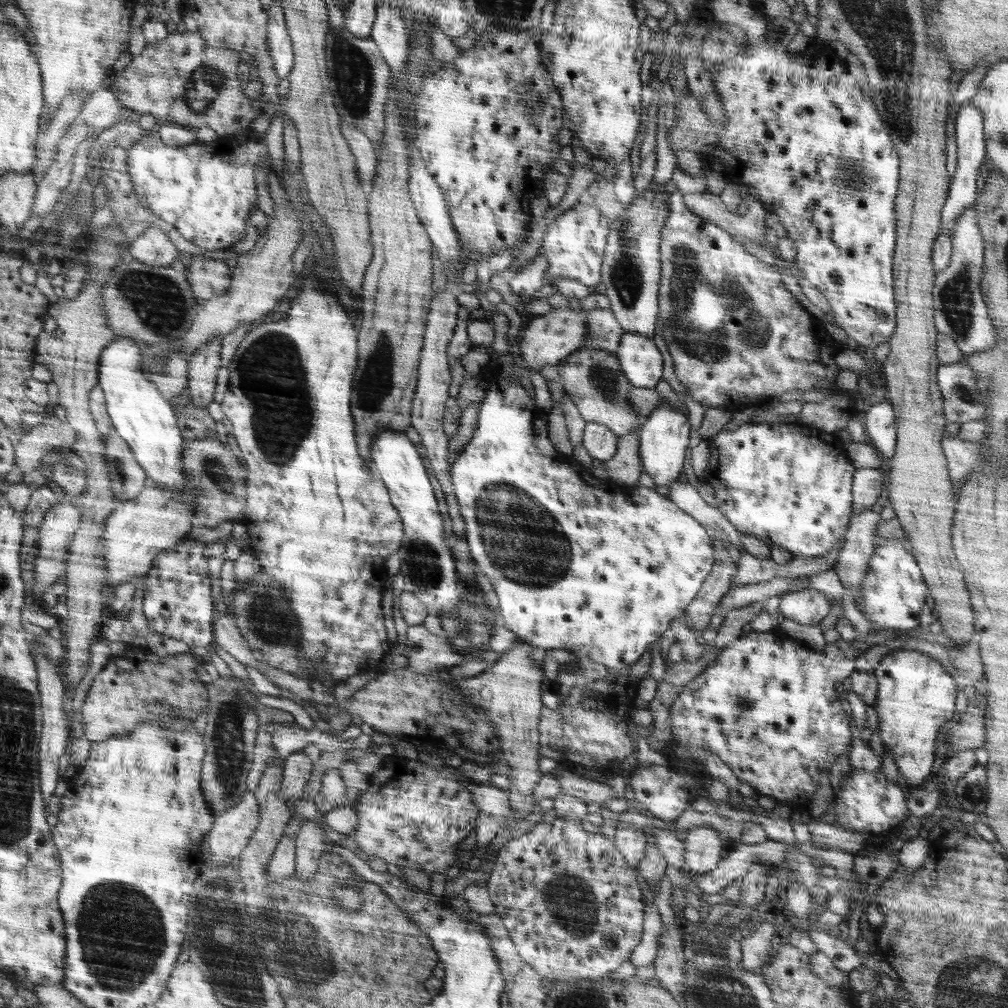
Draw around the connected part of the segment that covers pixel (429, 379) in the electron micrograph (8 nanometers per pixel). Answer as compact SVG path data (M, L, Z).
M444 289L436 293L437 299L434 300L430 308L429 323L426 325L425 348L422 351L421 375L418 376L418 388L416 398L413 402L413 425L417 430L422 445L424 445L427 458L432 466L435 476L442 486L445 500L449 508L449 516L453 522L453 532L456 537L465 538L465 524L458 510L457 497L453 491L452 476L448 470L448 446L446 446L446 436L442 432L442 416L446 412L446 400L448 400L448 386L450 386L450 370L446 362L446 350L448 342L454 334L456 328L456 312L460 304L457 297L450 289Z

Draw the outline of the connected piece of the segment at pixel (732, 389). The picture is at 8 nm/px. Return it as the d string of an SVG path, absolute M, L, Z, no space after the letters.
M680 192L670 194L670 220L666 219L666 232L661 233L662 238L662 320L658 320L658 326L662 331L662 336L674 363L676 378L682 382L682 386L688 390L688 394L693 400L700 402L706 407L718 407L725 405L732 394L756 394L762 396L763 400L771 400L780 397L788 390L798 388L802 393L813 390L819 382L834 383L838 376L838 368L835 363L835 356L844 350L845 344L837 342L829 336L823 326L820 330L814 330L812 316L798 304L798 300L786 290L782 284L780 276L776 276L774 268L761 261L756 256L748 254L742 244L734 242L730 238L730 233L722 229L720 225L713 224L713 221L706 222L704 217L700 218L697 214L692 214L692 210L685 205L685 200Z

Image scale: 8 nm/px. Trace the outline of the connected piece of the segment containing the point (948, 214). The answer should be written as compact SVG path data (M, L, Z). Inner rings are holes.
M971 99L964 101L955 116L955 136L957 144L957 162L956 173L954 174L953 184L950 184L949 201L945 205L945 211L942 212L942 230L948 232L952 238L954 232L954 223L956 217L966 208L975 204L978 196L978 169L983 162L987 160L985 154L985 138L983 135L983 116L982 113L972 104Z

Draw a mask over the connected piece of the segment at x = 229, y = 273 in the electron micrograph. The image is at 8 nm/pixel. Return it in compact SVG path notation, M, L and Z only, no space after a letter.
M196 255L188 268L189 280L201 301L224 296L233 286L235 271L224 259Z

